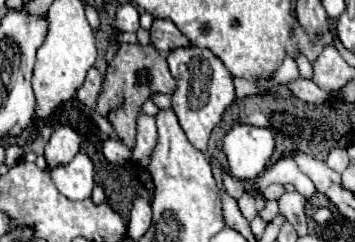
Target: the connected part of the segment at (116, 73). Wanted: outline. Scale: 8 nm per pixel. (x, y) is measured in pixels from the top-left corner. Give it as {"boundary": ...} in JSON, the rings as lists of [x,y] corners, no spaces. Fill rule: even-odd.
{"boundary":[[[122,44],[116,56],[108,64],[108,72],[104,78],[102,92],[98,96],[98,110],[102,116],[108,116],[112,124],[122,124],[128,122],[128,140],[124,144],[134,146],[134,118],[140,114],[142,102],[146,102],[152,94],[164,92],[172,94],[172,88],[176,86],[176,80],[172,78],[166,56],[154,48],[154,46],[142,46],[142,44]],[[132,136],[132,138],[130,138]]]}

